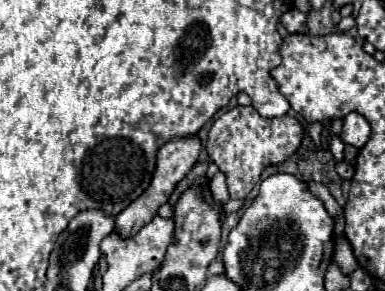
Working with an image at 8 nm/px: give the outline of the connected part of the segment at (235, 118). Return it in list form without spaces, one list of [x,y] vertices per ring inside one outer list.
[[[236,106],[224,112],[210,128],[206,152],[208,162],[214,162],[218,170],[228,180],[230,198],[244,200],[254,186],[260,184],[262,172],[268,166],[284,164],[290,156],[298,152],[302,144],[302,126],[292,116],[280,118],[264,118],[252,106]]]

